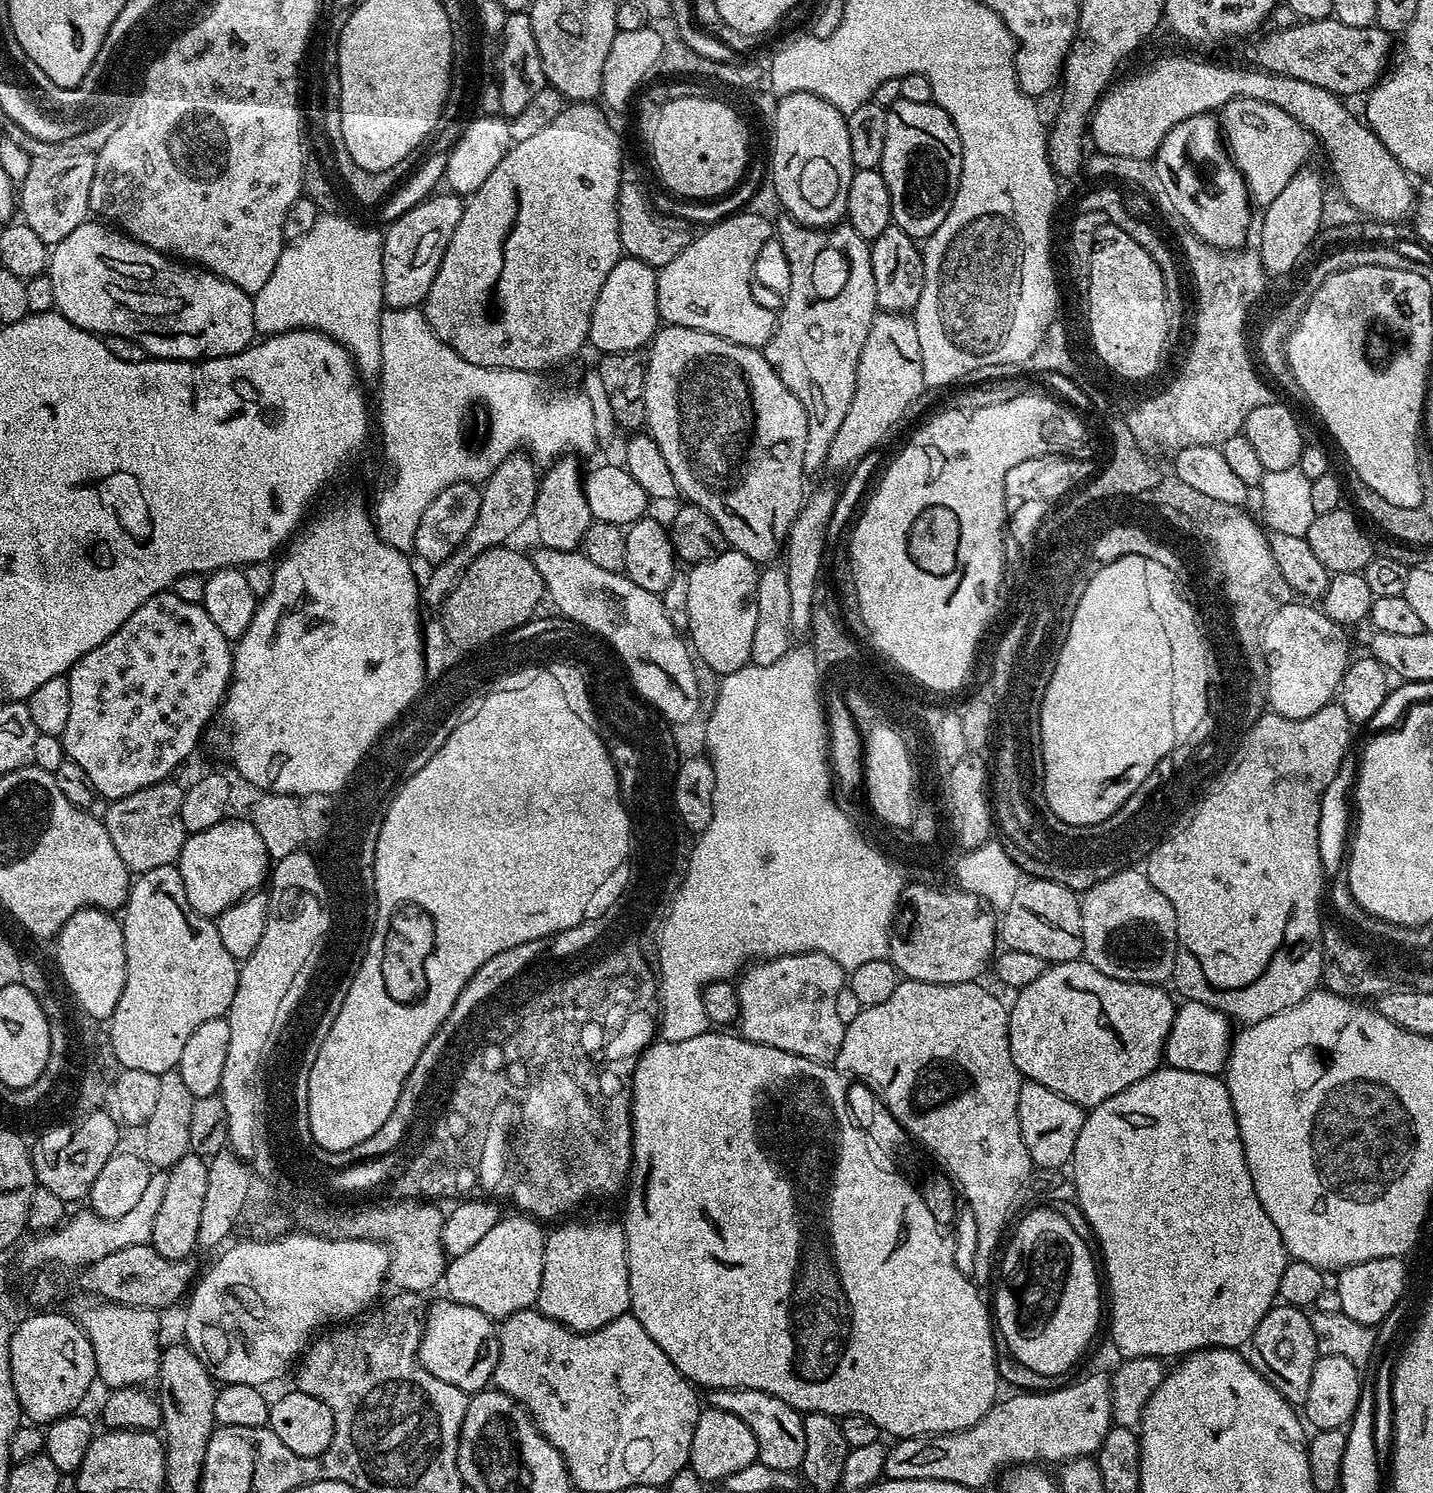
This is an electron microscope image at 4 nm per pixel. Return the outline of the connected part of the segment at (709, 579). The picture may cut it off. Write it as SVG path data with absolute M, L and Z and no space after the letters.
M735 550L691 565L687 573L689 626L686 632L699 663L716 672L717 677L734 674L734 670L742 670L751 661L758 611L755 601L757 575L756 561Z

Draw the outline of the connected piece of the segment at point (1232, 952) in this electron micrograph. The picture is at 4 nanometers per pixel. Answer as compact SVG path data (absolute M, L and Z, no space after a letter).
M1338 702L1322 706L1314 714L1306 718L1286 718L1279 716L1277 712L1265 711L1256 721L1247 728L1252 731L1248 736L1248 744L1244 744L1244 756L1240 756L1240 768L1220 784L1220 792L1228 788L1232 780L1236 780L1236 802L1220 802L1220 792L1200 808L1200 816L1196 816L1196 824L1184 832L1184 836L1176 836L1171 840L1167 835L1146 857L1146 875L1149 882L1158 890L1158 894L1166 894L1166 902L1174 906L1174 918L1176 919L1176 961L1172 971L1171 983L1176 984L1175 991L1181 992L1184 1000L1202 1002L1202 1006L1210 1006L1231 1018L1237 1025L1247 1026L1262 1022L1268 1016L1278 1014L1290 1006L1300 1004L1302 998L1306 998L1312 992L1321 987L1323 974L1323 942L1321 940L1322 921L1320 922L1320 899L1326 896L1326 877L1322 868L1322 860L1318 850L1318 824L1319 807L1322 806L1322 796L1342 760L1346 758L1352 748L1352 732L1354 726L1350 718L1346 718L1346 710Z

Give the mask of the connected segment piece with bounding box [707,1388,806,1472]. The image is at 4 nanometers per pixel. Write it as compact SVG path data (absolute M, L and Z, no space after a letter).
M718 1388L709 1391L707 1396L711 1407L726 1410L750 1426L750 1434L754 1434L754 1442L758 1446L756 1459L759 1463L770 1466L770 1470L796 1472L800 1469L802 1458L806 1458L806 1430L804 1416L795 1408L782 1402L782 1398L774 1398L774 1394L762 1394L762 1390Z

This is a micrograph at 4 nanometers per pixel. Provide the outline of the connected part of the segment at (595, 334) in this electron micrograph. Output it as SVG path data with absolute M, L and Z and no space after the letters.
M625 255L616 263L614 270L610 270L598 294L598 302L594 302L588 331L588 344L596 347L597 353L634 352L643 349L656 335L661 323L656 305L656 273L657 269L630 255Z

